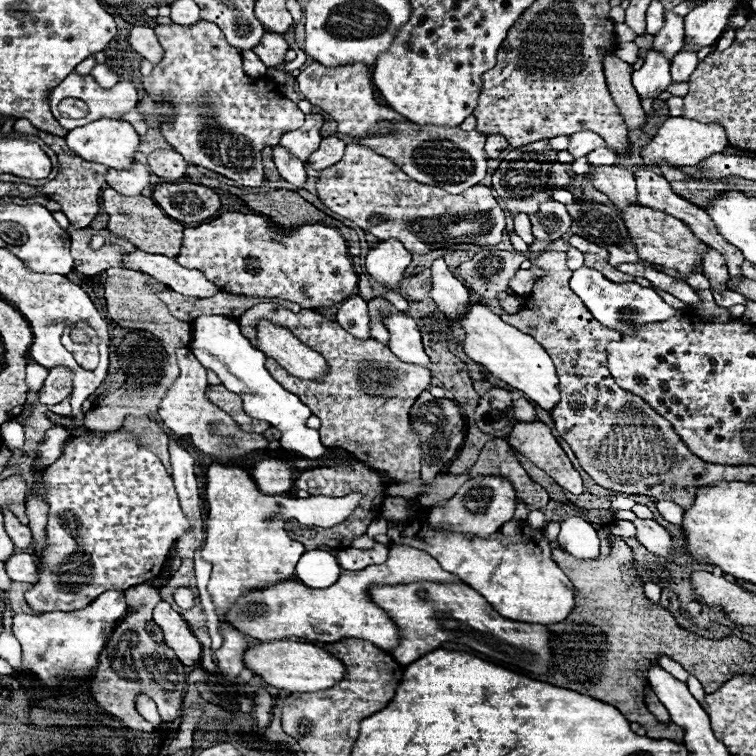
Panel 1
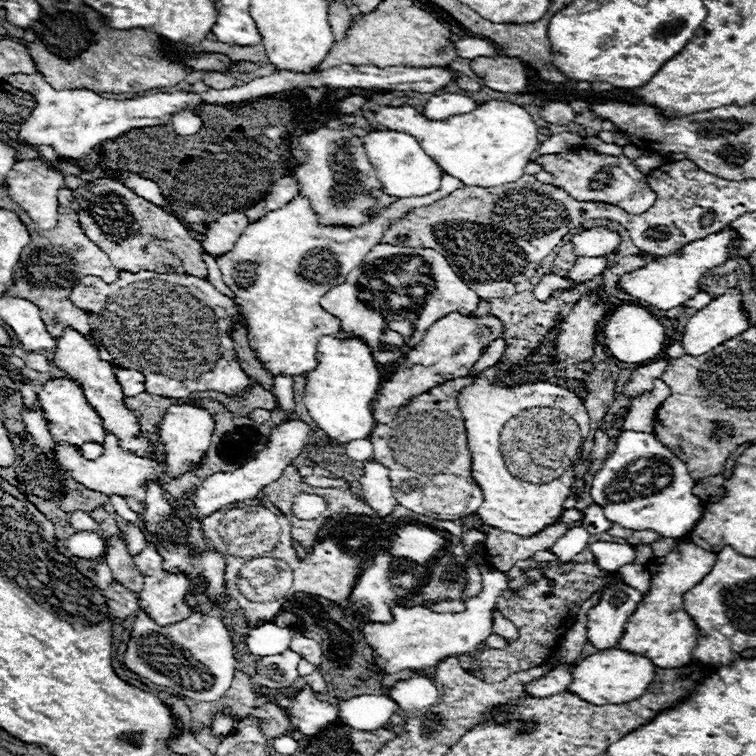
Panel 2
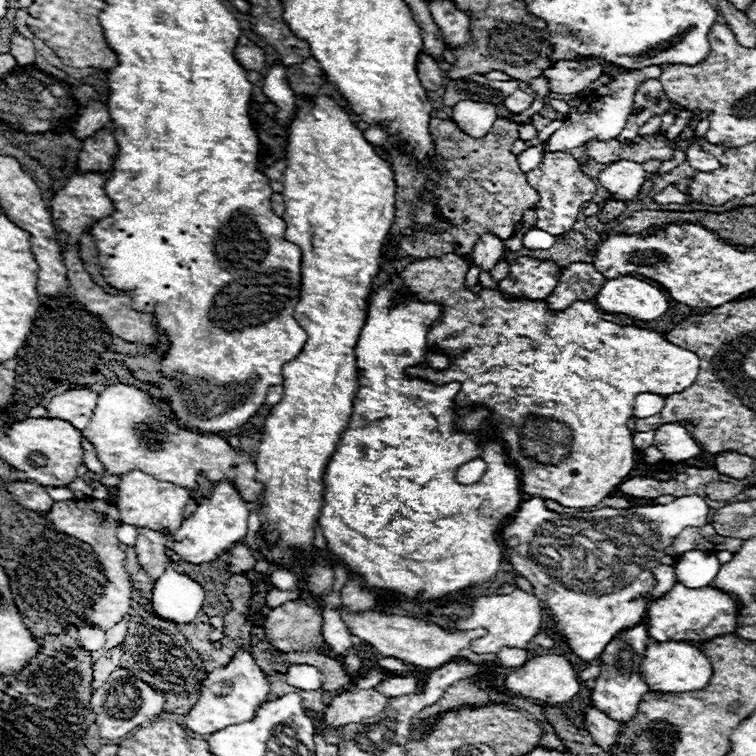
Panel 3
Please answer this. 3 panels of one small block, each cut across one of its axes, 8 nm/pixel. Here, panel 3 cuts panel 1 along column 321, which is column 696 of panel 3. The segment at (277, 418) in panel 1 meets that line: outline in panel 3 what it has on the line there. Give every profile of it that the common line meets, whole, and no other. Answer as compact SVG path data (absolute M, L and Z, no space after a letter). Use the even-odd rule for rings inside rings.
M676 424L660 426L656 430L654 446L658 446L658 450L664 454L664 460L670 462L682 462L702 454L702 446L694 440L694 436Z

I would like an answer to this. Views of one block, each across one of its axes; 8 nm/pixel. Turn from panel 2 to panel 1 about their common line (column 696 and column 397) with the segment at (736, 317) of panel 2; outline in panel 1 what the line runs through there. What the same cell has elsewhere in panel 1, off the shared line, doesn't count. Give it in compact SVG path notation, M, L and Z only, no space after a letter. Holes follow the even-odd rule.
M404 312L390 314L388 318L384 318L384 326L390 332L388 346L400 360L406 360L410 364L422 364L422 366L430 364L430 360L422 348L420 330L418 330L418 324L414 318L406 316Z

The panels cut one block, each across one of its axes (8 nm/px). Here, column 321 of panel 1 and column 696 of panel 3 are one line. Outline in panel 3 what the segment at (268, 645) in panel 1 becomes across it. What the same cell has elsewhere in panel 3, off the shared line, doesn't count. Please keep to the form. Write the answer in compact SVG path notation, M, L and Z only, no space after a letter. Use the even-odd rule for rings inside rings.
M652 642L646 646L644 662L640 664L644 680L648 680L652 690L658 692L696 692L708 686L712 680L712 664L696 646L688 642Z

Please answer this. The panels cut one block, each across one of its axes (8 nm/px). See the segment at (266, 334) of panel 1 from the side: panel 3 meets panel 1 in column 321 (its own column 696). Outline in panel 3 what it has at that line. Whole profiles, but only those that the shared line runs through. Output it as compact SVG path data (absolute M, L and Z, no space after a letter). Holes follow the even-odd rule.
M444 254L440 258L422 258L422 260L414 260L410 262L404 272L404 284L410 288L410 292L422 300L436 300L442 302L446 306L442 320L438 320L430 332L428 332L428 344L438 344L442 350L450 352L456 360L452 362L450 368L446 370L430 370L430 368L408 368L410 376L420 376L426 378L432 384L446 384L446 382L462 382L462 390L456 396L456 404L458 406L488 406L492 408L492 432L504 440L504 446L508 448L508 454L512 460L516 460L522 466L522 490L530 496L542 496L544 500L556 500L562 506L568 508L592 508L596 506L602 498L606 498L634 468L634 444L632 444L632 432L628 428L628 420L632 416L632 408L634 408L634 398L642 392L654 392L660 396L668 396L674 392L682 392L684 388L692 386L696 382L698 370L700 370L700 358L690 352L684 350L676 344L670 344L660 332L654 330L646 330L646 328L638 328L638 326L620 326L614 322L608 322L600 316L600 310L596 304L592 302L584 302L584 300L576 300L572 306L568 306L562 312L554 312L548 308L548 304L544 300L524 300L524 298L510 298L504 292L500 292L498 288L494 290L480 290L480 292L472 292L466 286L466 274L470 270L470 264L456 254ZM568 430L572 434L570 440L570 450L568 456L564 460L560 460L560 456L564 456L564 440L568 440Z

